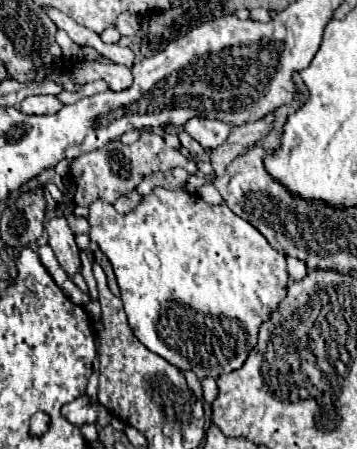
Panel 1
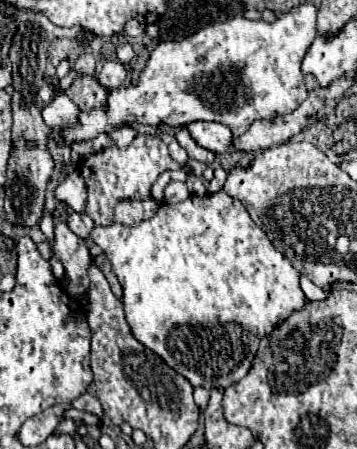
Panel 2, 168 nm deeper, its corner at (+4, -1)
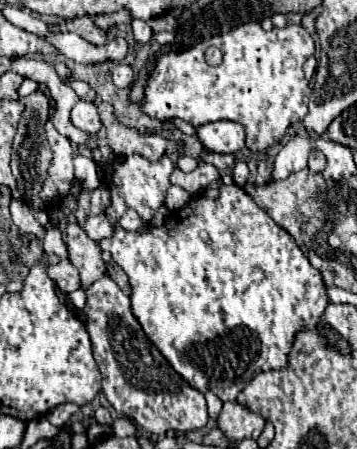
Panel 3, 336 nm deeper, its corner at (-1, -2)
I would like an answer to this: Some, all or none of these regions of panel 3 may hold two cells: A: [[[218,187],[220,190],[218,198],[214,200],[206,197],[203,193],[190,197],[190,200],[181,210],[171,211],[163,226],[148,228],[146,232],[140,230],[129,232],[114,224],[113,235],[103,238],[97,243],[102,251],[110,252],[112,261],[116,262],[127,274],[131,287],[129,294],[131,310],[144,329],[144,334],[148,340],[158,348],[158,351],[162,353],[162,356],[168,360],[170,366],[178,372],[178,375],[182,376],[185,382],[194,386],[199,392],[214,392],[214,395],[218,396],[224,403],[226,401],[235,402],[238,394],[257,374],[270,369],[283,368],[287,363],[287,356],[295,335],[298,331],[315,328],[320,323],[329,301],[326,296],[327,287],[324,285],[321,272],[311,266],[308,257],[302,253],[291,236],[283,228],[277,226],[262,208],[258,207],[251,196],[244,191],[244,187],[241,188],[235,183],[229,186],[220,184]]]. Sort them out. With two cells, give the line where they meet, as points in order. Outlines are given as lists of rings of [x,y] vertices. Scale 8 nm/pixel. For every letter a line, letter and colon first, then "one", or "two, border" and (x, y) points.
A: one

